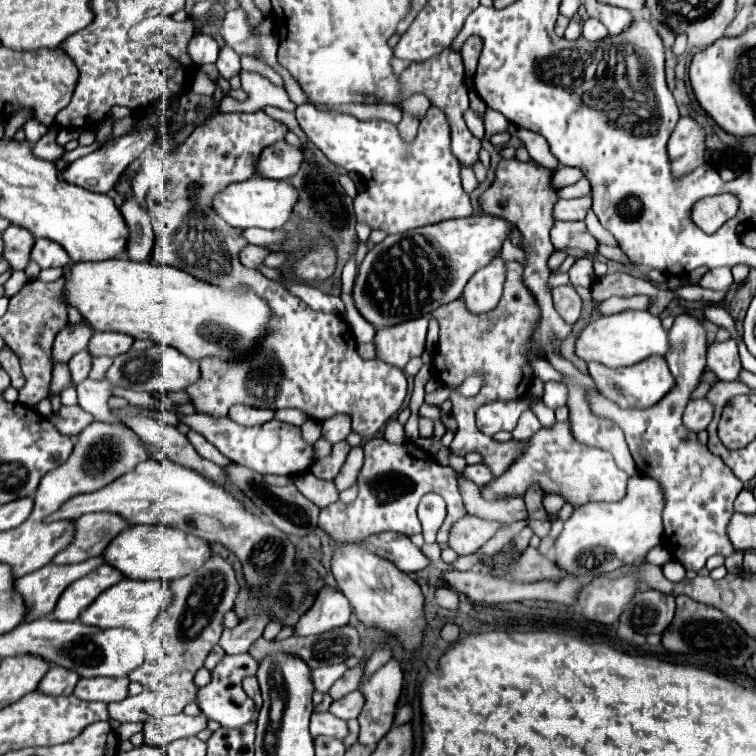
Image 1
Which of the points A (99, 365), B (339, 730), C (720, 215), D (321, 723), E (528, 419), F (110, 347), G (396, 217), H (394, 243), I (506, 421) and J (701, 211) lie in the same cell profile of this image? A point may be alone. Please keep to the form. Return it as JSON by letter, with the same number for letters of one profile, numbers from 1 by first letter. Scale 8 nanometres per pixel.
{"A":1,"B":2,"C":3,"D":2,"E":4,"F":5,"G":6,"H":7,"I":8,"J":3}

